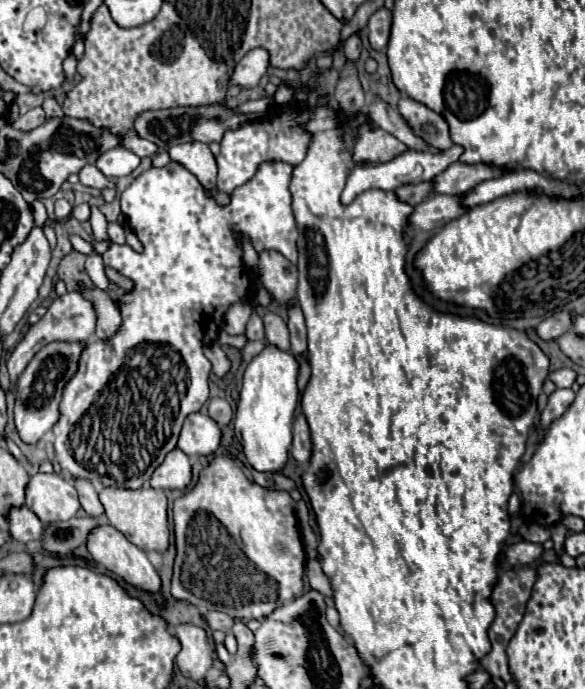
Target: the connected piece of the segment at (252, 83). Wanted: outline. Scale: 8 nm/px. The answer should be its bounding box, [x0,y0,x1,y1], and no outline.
[230,49,268,89]

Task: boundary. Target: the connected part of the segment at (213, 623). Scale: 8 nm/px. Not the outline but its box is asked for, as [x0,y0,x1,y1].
[206,611,234,633]

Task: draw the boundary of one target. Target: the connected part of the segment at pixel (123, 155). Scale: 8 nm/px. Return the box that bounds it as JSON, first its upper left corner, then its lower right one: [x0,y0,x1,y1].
[96,147,140,177]

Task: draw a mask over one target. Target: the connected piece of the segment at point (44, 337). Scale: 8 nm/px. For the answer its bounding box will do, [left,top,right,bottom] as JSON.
[8,291,96,385]

